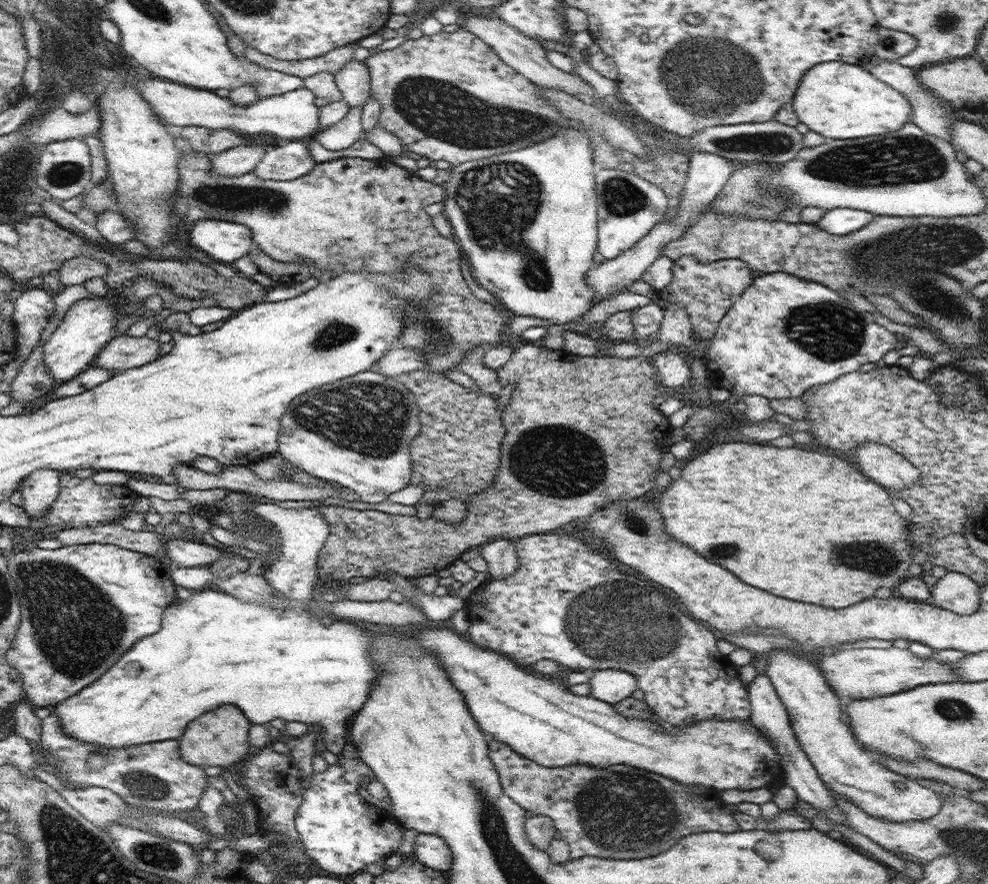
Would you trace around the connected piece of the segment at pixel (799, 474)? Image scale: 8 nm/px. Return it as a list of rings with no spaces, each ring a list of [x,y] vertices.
[[[742,440],[736,444],[724,444],[722,448],[714,446],[708,452],[694,457],[688,461],[682,478],[673,480],[666,490],[658,497],[660,506],[658,511],[664,517],[667,534],[675,540],[686,542],[692,548],[698,550],[704,558],[712,560],[714,564],[720,564],[728,568],[734,576],[749,586],[760,588],[763,592],[780,596],[797,602],[816,604],[828,608],[842,608],[863,602],[875,597],[875,593],[882,588],[891,589],[893,586],[901,585],[910,574],[910,566],[914,563],[908,550],[908,540],[906,540],[906,520],[902,518],[896,508],[892,506],[892,500],[888,498],[888,490],[874,484],[868,480],[856,464],[840,458],[837,455],[822,454],[814,450],[802,450],[802,448],[776,448],[776,446],[764,446],[764,444],[746,444]]]

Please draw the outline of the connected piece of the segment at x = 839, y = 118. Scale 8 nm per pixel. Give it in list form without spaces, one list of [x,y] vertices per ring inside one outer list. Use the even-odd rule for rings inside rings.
[[[841,61],[818,64],[800,82],[793,98],[797,118],[810,130],[826,138],[864,138],[900,130],[908,123],[911,104],[898,90],[874,78],[863,66]]]

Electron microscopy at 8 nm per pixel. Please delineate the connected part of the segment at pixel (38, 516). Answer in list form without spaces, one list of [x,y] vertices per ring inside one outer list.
[[[50,468],[34,470],[22,480],[18,489],[23,497],[22,508],[34,526],[42,524],[41,519],[48,514],[52,502],[59,494],[59,471]]]

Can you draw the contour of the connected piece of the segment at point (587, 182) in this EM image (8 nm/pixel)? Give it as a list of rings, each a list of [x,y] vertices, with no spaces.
[[[569,129],[558,132],[548,140],[542,140],[540,144],[534,144],[528,148],[520,148],[514,152],[490,156],[480,160],[472,160],[455,166],[450,173],[450,180],[444,184],[445,199],[443,200],[443,213],[453,229],[453,236],[459,243],[464,256],[470,259],[472,274],[478,280],[479,286],[492,292],[496,298],[502,300],[502,304],[518,316],[534,316],[540,320],[548,320],[553,325],[564,325],[568,322],[580,320],[590,312],[597,296],[592,285],[586,281],[588,270],[596,265],[592,257],[597,250],[597,193],[595,192],[594,148],[588,140],[586,131]]]

